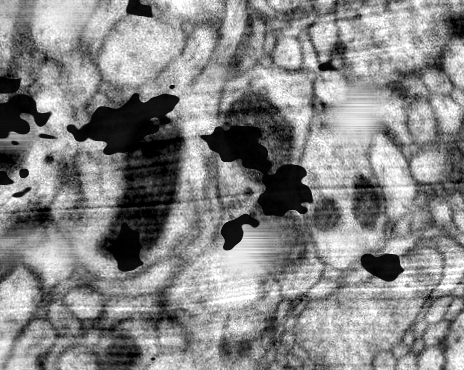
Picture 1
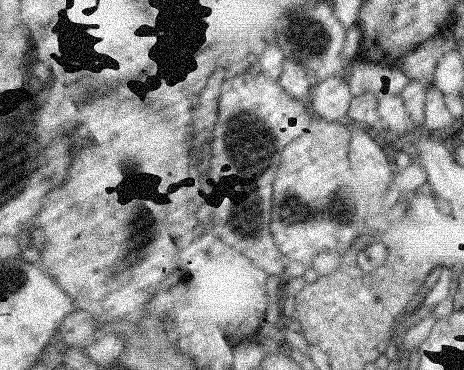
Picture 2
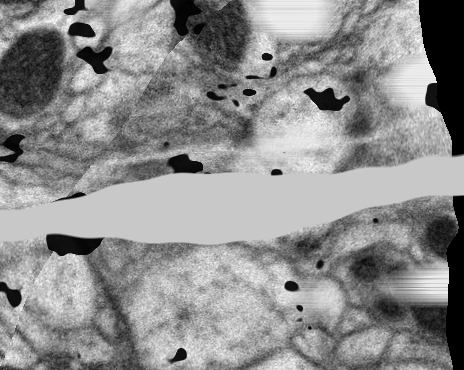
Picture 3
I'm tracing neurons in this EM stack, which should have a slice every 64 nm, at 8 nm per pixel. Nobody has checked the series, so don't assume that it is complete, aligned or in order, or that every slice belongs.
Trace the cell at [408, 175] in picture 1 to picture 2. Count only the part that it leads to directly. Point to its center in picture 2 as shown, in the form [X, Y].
[374, 170]

